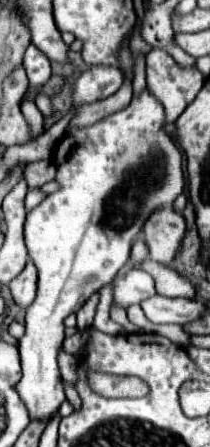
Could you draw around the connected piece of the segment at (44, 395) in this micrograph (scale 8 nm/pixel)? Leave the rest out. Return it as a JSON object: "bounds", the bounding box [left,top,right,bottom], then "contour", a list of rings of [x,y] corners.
{"bounds":[16,91,184,421],"contour":[[[144,91],[138,99],[132,99],[126,109],[112,113],[90,127],[64,135],[56,147],[56,165],[56,181],[60,183],[60,191],[48,195],[38,207],[34,207],[24,223],[26,247],[30,259],[38,267],[38,295],[26,313],[26,335],[18,341],[22,379],[18,381],[16,389],[32,421],[50,421],[66,399],[56,359],[64,341],[62,321],[70,313],[78,313],[92,293],[114,281],[120,267],[128,261],[132,239],[140,233],[142,223],[158,207],[172,205],[184,189],[180,149],[164,131],[164,107],[148,91]]]}

